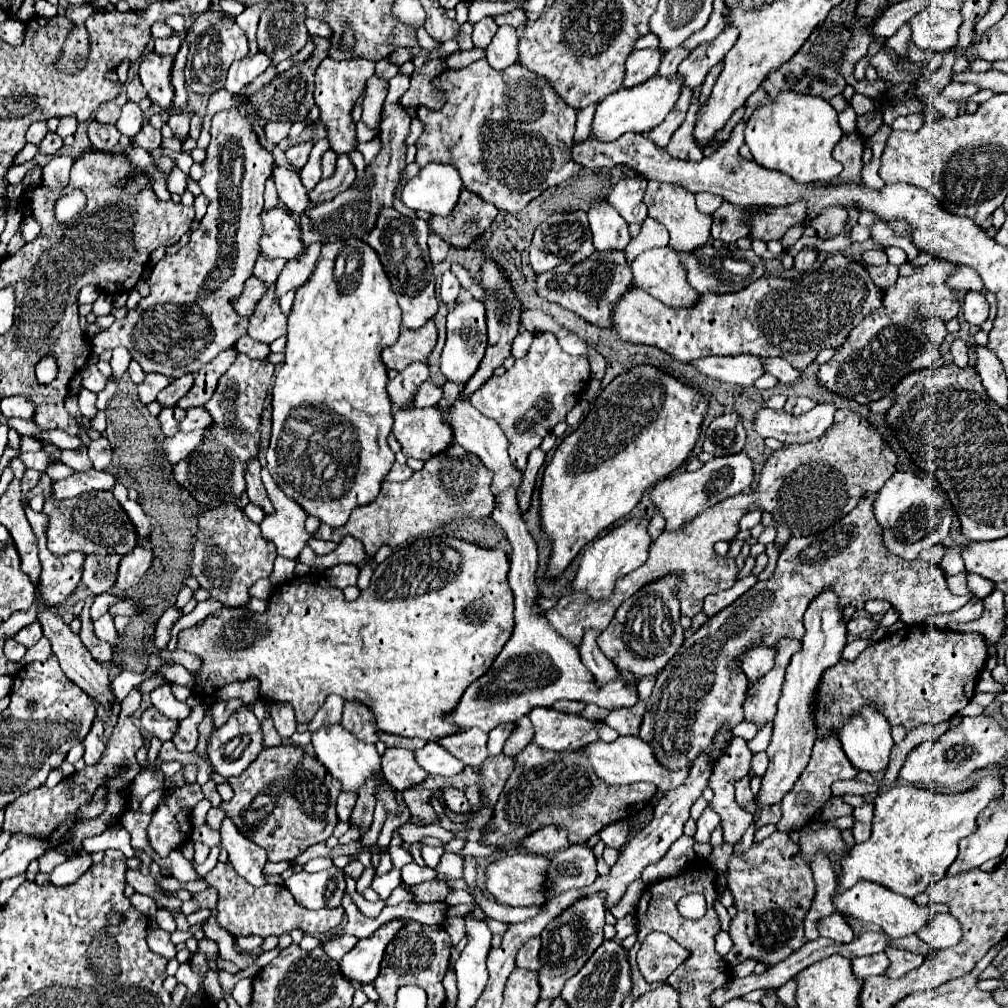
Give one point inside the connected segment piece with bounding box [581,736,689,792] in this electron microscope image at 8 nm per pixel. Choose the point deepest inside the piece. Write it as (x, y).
(628, 760)

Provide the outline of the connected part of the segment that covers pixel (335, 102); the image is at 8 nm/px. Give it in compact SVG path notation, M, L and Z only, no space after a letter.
M325 58L315 74L315 104L319 108L319 122L327 130L327 140L335 154L349 154L357 146L355 122L351 118L351 110L357 98L363 94L367 78L373 76L373 62L365 58L351 58L337 62L333 58Z

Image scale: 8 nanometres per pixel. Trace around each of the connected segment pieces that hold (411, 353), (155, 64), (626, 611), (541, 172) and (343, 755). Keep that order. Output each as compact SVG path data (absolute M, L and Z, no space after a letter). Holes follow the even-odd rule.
M429 320L419 330L403 330L399 340L383 350L383 362L387 368L403 370L413 362L427 362L429 354L437 344L435 322Z
M147 52L139 66L139 78L147 92L147 98L161 106L163 110L169 110L173 102L173 86L171 76L165 72L165 62L173 62L175 56L159 56L155 52Z
M661 578L653 584L643 586L629 600L625 600L607 630L597 638L599 648L609 660L615 660L617 668L629 670L635 676L655 676L665 668L667 660L681 648L685 632L679 624L679 600L677 600L677 578Z
M481 58L481 60L477 60L477 62L473 62L471 66L467 66L467 68L461 68L461 70L445 70L435 82L433 82L433 86L437 88L437 90L443 90L445 94L447 94L447 104L441 108L441 110L437 110L437 112L433 112L433 110L429 110L429 108L425 108L425 106L419 106L419 110L417 110L417 118L421 120L421 124L423 124L423 134L419 136L419 140L417 140L417 158L415 158L415 162L417 164L421 164L421 166L425 166L425 164L429 164L429 162L447 162L447 164L453 164L457 170L459 170L459 174L461 174L461 180L463 180L463 186L467 188L467 190L471 190L471 192L475 192L475 194L479 194L485 202L491 202L491 204L495 204L499 210L507 210L507 212L511 212L511 214L517 214L519 210L523 210L533 198L537 198L543 190L547 190L547 188L551 188L551 186L557 186L557 184L561 184L563 180L567 180L567 178L573 178L573 176L577 176L579 174L579 170L581 170L581 166L579 164L575 164L573 160L571 160L571 146L573 146L573 132L575 132L575 110L571 108L571 106L567 106L565 102L563 102L563 98L559 98L559 94L551 88L551 84L545 80L545 78L541 78L541 76L537 76L535 72L531 72L531 70L527 70L525 66L521 66L519 62L515 62L513 66L509 66L509 68L505 68L505 70L493 70L489 64L487 64L487 60L485 58ZM513 90L517 92L517 114L511 114L511 110L513 110Z
M341 722L321 726L317 732L311 734L311 744L315 750L315 756L325 768L343 782L343 790L359 790L373 772L381 770L381 756L373 744L365 744L361 740L355 740L355 736L343 728Z

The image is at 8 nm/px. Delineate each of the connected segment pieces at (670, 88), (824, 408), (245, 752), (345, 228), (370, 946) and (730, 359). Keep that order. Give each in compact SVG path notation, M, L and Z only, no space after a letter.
M655 74L651 80L647 80L639 88L617 90L615 94L611 94L603 102L599 102L595 120L593 120L593 128L591 128L591 136L609 142L609 140L617 140L625 132L649 132L651 128L659 126L665 120L665 116L673 110L677 96L681 94L681 88L683 88L681 76L671 78L671 76Z
M819 404L801 416L763 408L755 416L755 430L759 436L777 438L783 444L809 442L819 438L833 424L835 412L837 408L833 404Z
M241 708L239 712L235 712L229 722L217 730L213 730L209 744L207 744L207 754L209 760L213 764L213 768L229 778L229 776L239 776L241 772L245 772L245 768L249 768L249 764L259 756L259 752L263 750L263 732L261 732L261 724L255 718L255 714L249 708Z
M397 74L389 80L389 94L385 100L385 108L383 108L383 122L381 122L381 132L379 132L379 140L381 140L381 152L377 154L377 158L373 158L373 162L365 168L365 180L351 190L345 190L341 194L337 194L333 200L325 202L325 204L317 204L311 206L309 202L309 192L305 190L305 186L299 180L299 174L293 170L285 170L285 168L273 168L271 176L273 182L277 186L277 194L281 198L281 202L285 204L285 208L291 214L299 216L299 224L301 224L301 240L309 246L313 242L333 242L333 240L347 240L347 238L357 238L357 240L365 240L367 234L375 228L377 224L377 216L383 208L391 208L393 206L393 190L399 184L399 176L405 170L407 162L405 162L405 140L409 136L409 122L411 118L407 116L405 108L399 104L399 98L407 92L409 88L409 76L407 74Z
M391 920L379 930L373 932L373 936L359 940L353 950L349 950L341 960L339 968L341 974L353 982L353 984L369 984L377 978L383 952L387 944L393 940L397 930L401 928L401 920Z
M741 354L741 356L723 356L723 358L713 358L705 356L699 360L691 362L699 372L719 378L727 384L737 384L737 386L751 386L759 376L765 374L763 360L761 356L753 354Z

